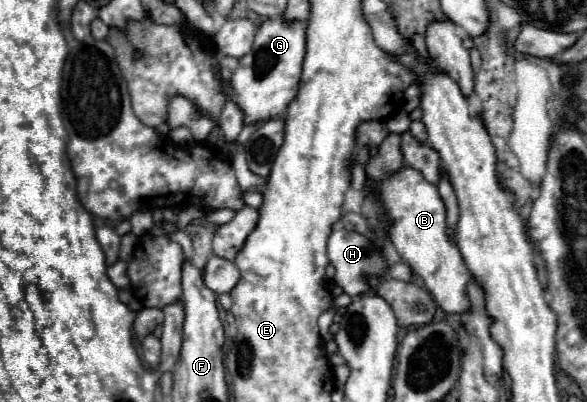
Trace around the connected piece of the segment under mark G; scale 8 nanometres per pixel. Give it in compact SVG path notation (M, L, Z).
M268 20L258 28L250 54L240 58L236 72L230 78L230 98L244 112L246 124L266 122L278 118L286 112L288 104L298 92L302 60L306 50L306 30L304 22L284 22Z

